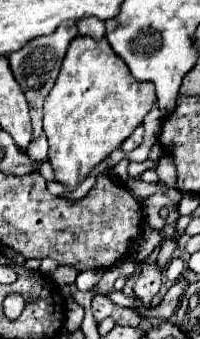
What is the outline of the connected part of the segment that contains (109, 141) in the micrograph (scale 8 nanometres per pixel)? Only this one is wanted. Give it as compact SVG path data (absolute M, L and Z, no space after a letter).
M77 36L77 40L73 40L73 44L69 46L57 82L49 92L43 108L43 130L49 140L47 160L53 166L55 182L61 182L69 192L75 190L97 164L101 164L115 148L119 148L133 134L137 126L143 124L143 118L149 114L153 104L155 104L153 84L149 82L137 84L129 76L125 62L115 52L111 52L111 46L105 38L95 42L89 36Z

